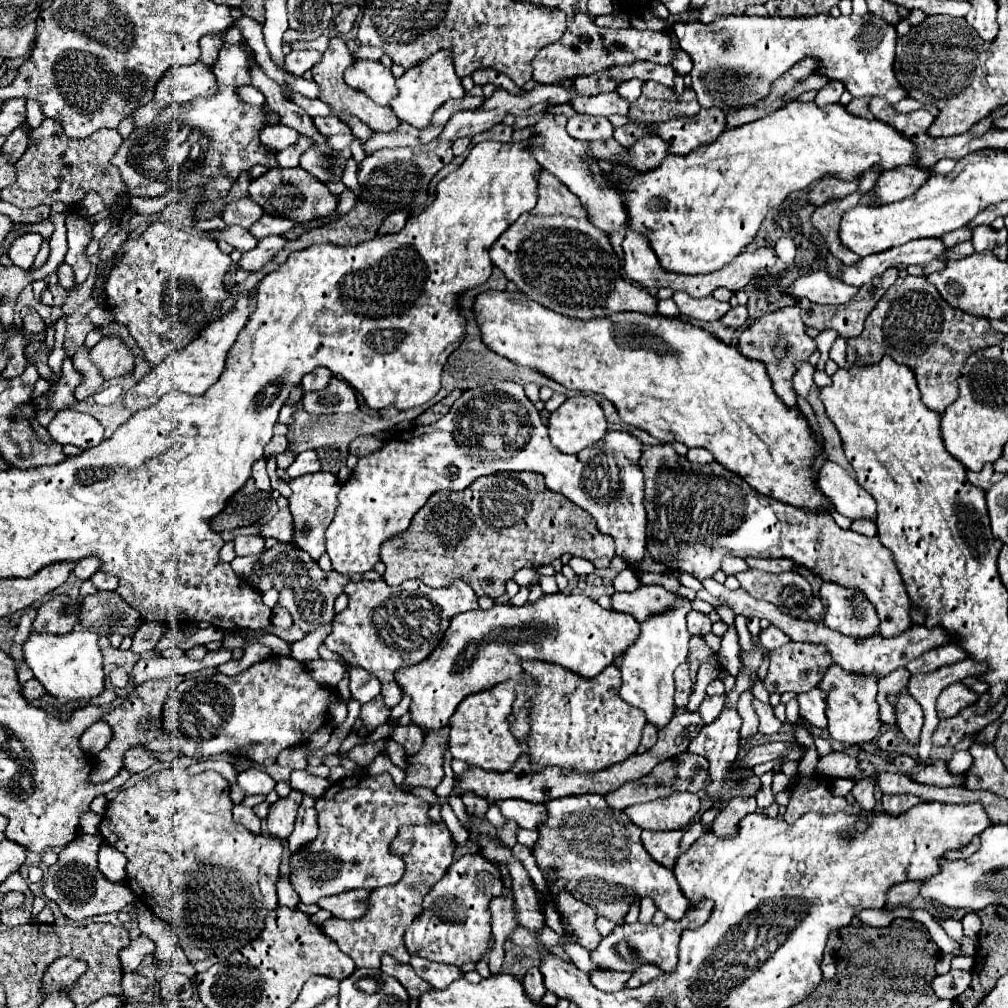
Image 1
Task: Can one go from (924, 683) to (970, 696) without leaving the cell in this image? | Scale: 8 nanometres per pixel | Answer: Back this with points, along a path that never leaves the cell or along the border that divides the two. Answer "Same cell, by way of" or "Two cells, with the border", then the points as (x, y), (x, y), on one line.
Two cells, with the border (940, 720), (936, 711), (938, 697), (949, 684), (961, 683)

